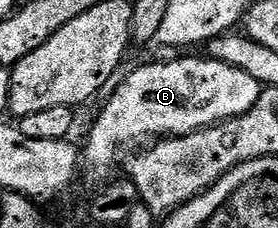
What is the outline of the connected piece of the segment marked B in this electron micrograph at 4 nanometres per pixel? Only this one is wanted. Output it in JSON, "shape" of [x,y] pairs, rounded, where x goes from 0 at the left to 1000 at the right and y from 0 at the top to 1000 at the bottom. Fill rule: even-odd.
{"shape":[[[687,246],[676,263],[615,263],[604,281],[514,281],[504,298],[486,298],[428,373],[417,364],[410,373],[414,408],[385,439],[385,461],[356,491],[356,513],[342,526],[342,548],[327,561],[327,583],[313,596],[313,636],[295,636],[291,649],[291,719],[327,772],[371,772],[399,732],[414,719],[414,680],[428,667],[428,645],[439,632],[457,632],[468,614],[486,614],[496,596],[558,596],[543,605],[597,605],[608,596],[662,596],[683,579],[705,579],[727,561],[755,561],[763,544],[781,544],[795,526],[831,526],[842,509],[863,509],[881,500],[888,487],[910,469],[917,452],[932,439],[932,408],[939,399],[939,373],[910,346],[896,325],[881,325],[881,307],[853,307],[838,289],[824,289],[809,272],[781,272],[755,254],[727,254],[730,263],[712,263],[709,250]]]}

